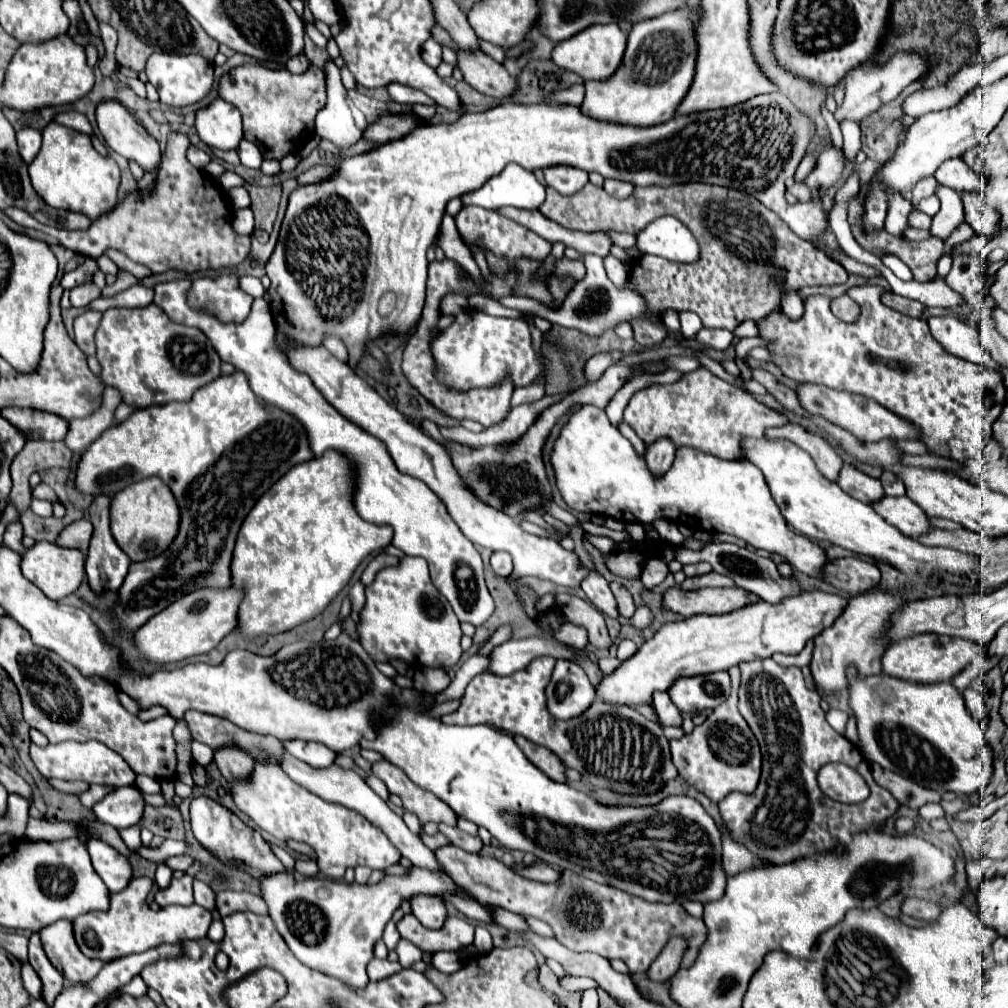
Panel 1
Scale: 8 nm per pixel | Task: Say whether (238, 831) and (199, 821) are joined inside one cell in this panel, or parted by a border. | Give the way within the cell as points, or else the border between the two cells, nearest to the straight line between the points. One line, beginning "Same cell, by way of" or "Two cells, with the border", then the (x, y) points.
Same cell, by way of (218, 827)

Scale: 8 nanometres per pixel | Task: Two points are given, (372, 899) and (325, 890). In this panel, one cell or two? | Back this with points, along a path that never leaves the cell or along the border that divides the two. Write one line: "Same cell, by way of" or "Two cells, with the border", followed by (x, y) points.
Same cell, by way of (349, 895)

